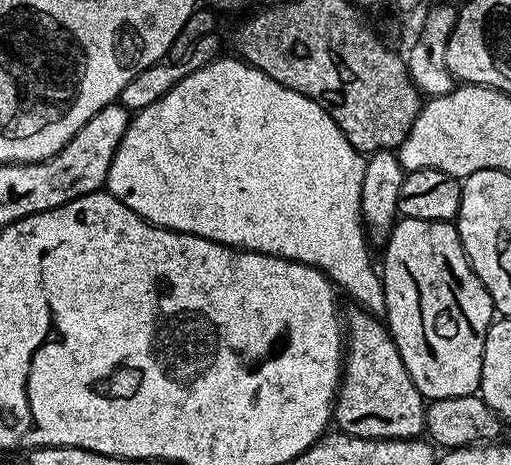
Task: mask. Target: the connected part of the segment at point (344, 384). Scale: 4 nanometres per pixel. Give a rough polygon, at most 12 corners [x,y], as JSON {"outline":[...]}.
{"outline":[[345,317],[342,432],[409,439],[425,398],[386,324]]}

